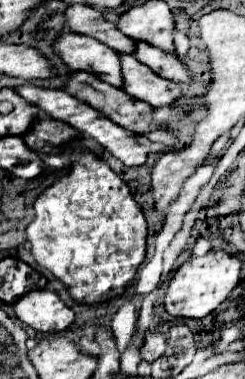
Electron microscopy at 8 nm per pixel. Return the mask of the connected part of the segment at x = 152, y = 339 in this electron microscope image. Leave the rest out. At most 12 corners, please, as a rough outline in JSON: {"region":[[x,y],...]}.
{"region":[[148,330],[140,356],[152,362],[164,354],[164,334]]}

